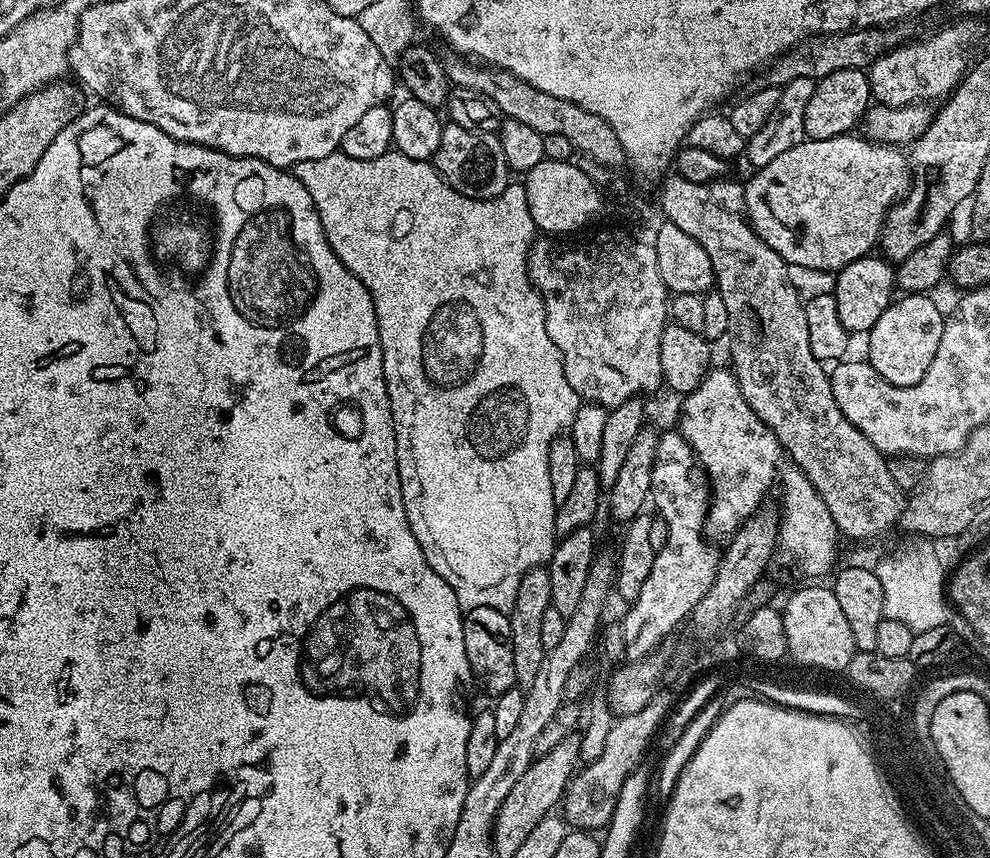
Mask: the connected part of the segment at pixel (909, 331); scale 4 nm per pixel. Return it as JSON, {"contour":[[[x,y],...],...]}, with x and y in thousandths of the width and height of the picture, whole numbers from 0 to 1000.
{"contour":[[[913,343],[902,348],[897,360],[883,375],[875,389],[877,396],[876,423],[881,425],[897,448],[903,450],[923,450],[931,445],[943,413],[947,413],[947,399],[952,399],[952,385],[956,372],[947,355],[937,343]]]}

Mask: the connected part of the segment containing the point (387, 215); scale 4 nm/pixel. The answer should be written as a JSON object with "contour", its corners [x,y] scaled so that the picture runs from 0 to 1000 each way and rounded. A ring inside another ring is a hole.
{"contour":[[[340,175],[335,177],[329,184],[321,184],[313,189],[305,189],[298,192],[297,204],[304,210],[309,217],[309,221],[313,221],[313,231],[317,231],[317,240],[321,245],[321,254],[325,259],[325,268],[329,273],[329,277],[333,282],[333,287],[337,291],[337,296],[341,296],[341,301],[345,305],[345,310],[349,310],[349,315],[354,315],[354,319],[358,319],[368,330],[370,338],[374,338],[374,347],[378,352],[378,361],[382,371],[382,385],[384,386],[384,402],[386,403],[386,427],[388,428],[388,439],[390,441],[390,452],[392,463],[394,464],[394,476],[396,486],[398,487],[398,501],[400,502],[400,533],[402,534],[402,557],[406,562],[406,580],[410,590],[410,604],[414,608],[414,618],[418,618],[418,627],[422,627],[422,636],[426,636],[426,646],[430,646],[430,655],[434,655],[434,660],[438,662],[443,671],[448,671],[455,684],[461,689],[461,696],[465,703],[466,710],[472,711],[482,709],[483,706],[495,706],[506,711],[515,711],[521,700],[521,685],[527,678],[527,674],[536,662],[543,662],[553,659],[558,650],[558,643],[562,640],[564,626],[562,624],[562,594],[563,590],[560,585],[560,577],[557,575],[556,564],[556,538],[554,530],[556,529],[557,517],[560,516],[563,509],[571,501],[577,500],[580,492],[580,483],[584,483],[587,473],[587,465],[584,458],[580,455],[580,450],[576,450],[576,445],[572,441],[572,432],[569,431],[569,413],[565,410],[565,403],[557,397],[556,390],[552,385],[552,361],[549,360],[549,350],[543,337],[538,334],[537,326],[533,319],[533,297],[537,290],[539,281],[543,275],[541,260],[537,258],[535,249],[535,240],[531,231],[531,221],[528,213],[514,213],[513,220],[505,228],[500,228],[497,233],[482,233],[479,228],[469,228],[466,224],[460,224],[440,199],[439,195],[431,186],[419,186],[418,184],[410,184],[406,178],[399,175],[393,175],[388,182],[383,182],[377,186],[363,186],[362,184],[354,184],[348,182],[346,177]]]}

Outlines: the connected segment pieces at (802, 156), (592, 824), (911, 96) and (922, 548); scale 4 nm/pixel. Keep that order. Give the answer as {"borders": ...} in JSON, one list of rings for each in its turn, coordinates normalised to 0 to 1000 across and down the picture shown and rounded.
{"borders":[[[[854,156],[842,161],[834,161],[833,163],[813,161],[806,170],[798,170],[798,175],[793,175],[791,179],[786,179],[786,184],[782,184],[782,189],[778,189],[772,196],[765,196],[759,202],[761,205],[757,207],[756,214],[754,210],[754,213],[751,216],[754,255],[766,273],[766,277],[770,277],[774,282],[774,287],[778,287],[778,291],[786,295],[801,314],[817,312],[820,317],[843,319],[859,305],[878,297],[886,288],[893,269],[893,253],[896,252],[898,242],[906,233],[910,232],[911,225],[919,210],[918,183],[914,178],[912,182],[909,177],[912,176],[908,171],[886,170],[882,164],[869,156]]],[[[664,809],[648,828],[619,838],[608,879],[597,889],[591,889],[579,903],[570,925],[568,950],[579,966],[606,967],[617,958],[629,913],[639,899],[652,889],[651,880],[655,876],[655,866],[664,861],[676,830],[674,814],[670,809]]],[[[962,26],[955,27],[954,33],[946,35],[942,42],[934,47],[918,45],[916,49],[900,56],[893,64],[885,66],[876,80],[877,98],[881,101],[881,117],[886,122],[895,126],[913,126],[916,121],[928,121],[930,119],[953,118],[962,111],[966,99],[974,92],[974,85],[980,78],[978,70],[978,55],[984,49],[984,40],[974,37],[974,33],[965,33]]],[[[935,627],[923,629],[923,633],[891,652],[883,662],[885,672],[891,679],[894,721],[919,730],[923,739],[956,727],[962,713],[956,691],[958,669],[955,669],[942,634]]]]}

